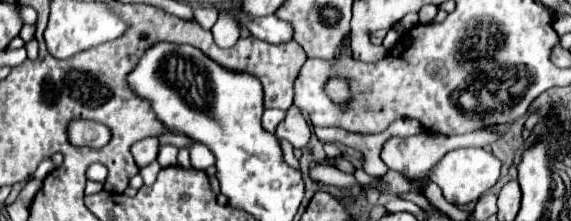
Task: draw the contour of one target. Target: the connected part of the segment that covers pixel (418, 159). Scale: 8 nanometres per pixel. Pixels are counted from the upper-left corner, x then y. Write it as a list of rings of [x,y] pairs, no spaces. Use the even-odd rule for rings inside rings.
[[[474,131],[474,133],[466,133],[466,135],[458,135],[458,137],[446,137],[446,135],[438,135],[432,133],[432,137],[416,137],[416,139],[402,139],[402,137],[394,137],[390,141],[384,143],[382,149],[382,159],[388,165],[388,169],[394,169],[398,173],[404,173],[406,177],[414,179],[416,183],[416,193],[422,195],[422,187],[430,177],[430,169],[452,149],[458,147],[490,147],[492,143],[500,141],[506,135],[506,131],[502,133],[494,133],[494,131]]]

